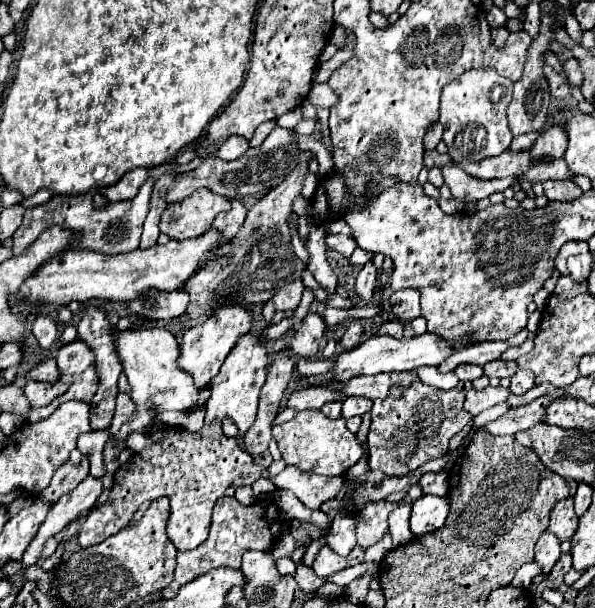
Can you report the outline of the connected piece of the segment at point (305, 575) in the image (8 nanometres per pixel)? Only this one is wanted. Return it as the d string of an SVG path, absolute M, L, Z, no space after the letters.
M303 562L297 564L295 580L297 580L297 586L299 586L301 590L305 590L305 592L317 590L317 588L321 588L321 586L327 582L327 580L323 580L323 578L319 578L319 576L317 576L309 566L305 566Z

